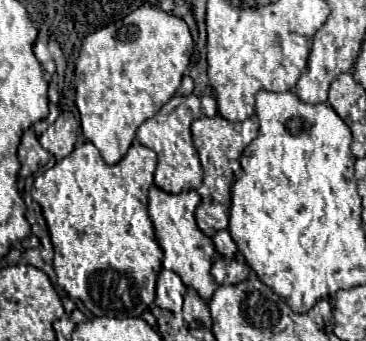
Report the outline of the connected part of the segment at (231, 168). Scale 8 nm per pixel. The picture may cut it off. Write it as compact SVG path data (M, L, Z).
M222 115L216 117L200 117L192 123L192 139L194 147L200 155L200 163L204 169L204 181L198 189L200 205L196 209L196 223L200 231L208 237L214 237L220 229L228 227L228 215L230 215L230 187L235 175L241 170L240 157L244 147L258 135L258 119L248 117L244 125L230 123Z

